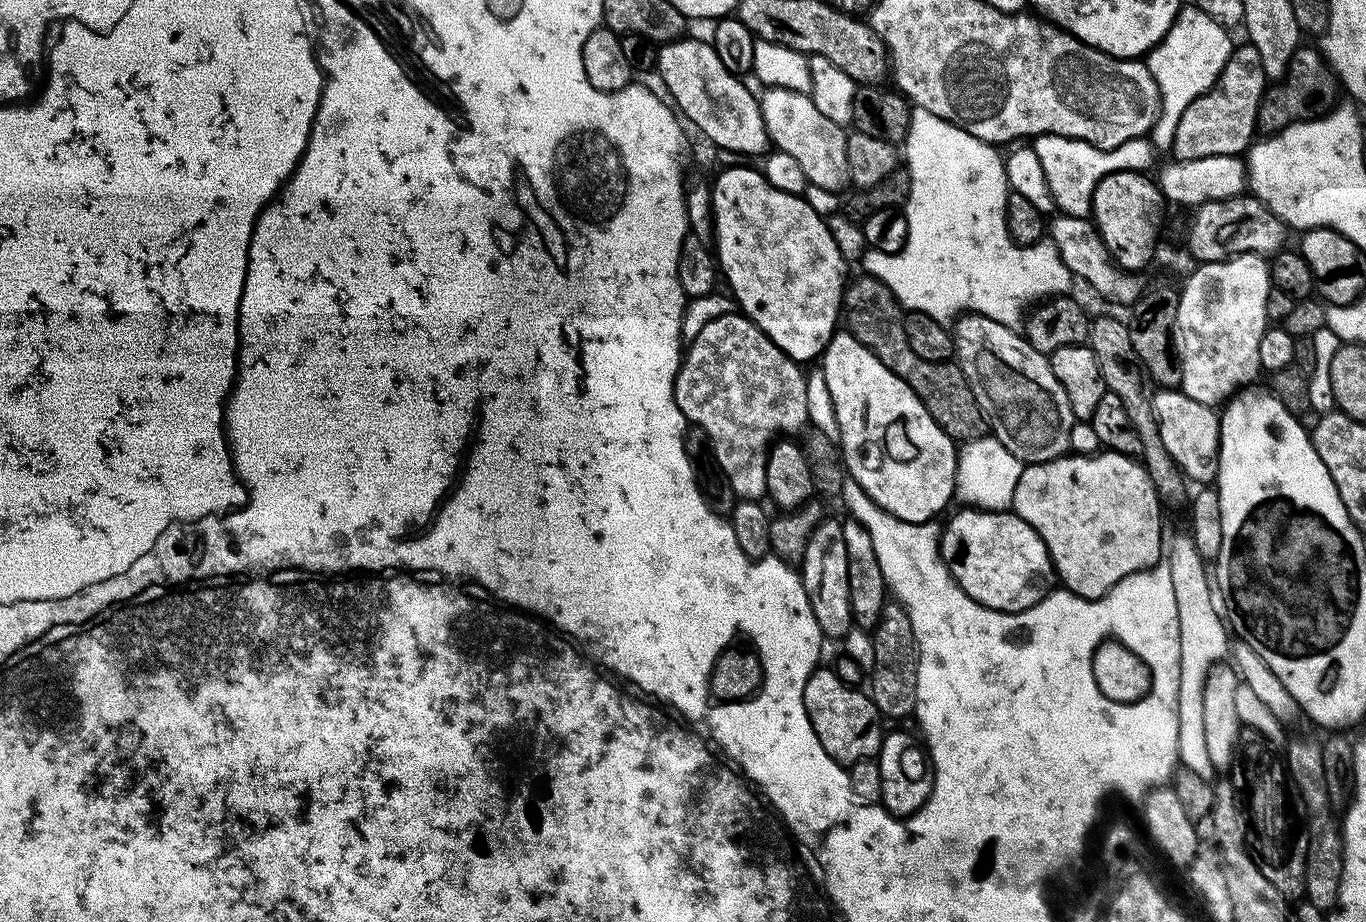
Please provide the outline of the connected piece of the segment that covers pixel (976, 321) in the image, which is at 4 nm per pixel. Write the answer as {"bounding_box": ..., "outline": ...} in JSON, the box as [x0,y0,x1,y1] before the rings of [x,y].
{"bounding_box":[950,314,1074,465],"outline":[[[964,314],[951,325],[950,331],[956,341],[955,363],[960,365],[966,382],[970,382],[970,390],[974,390],[974,398],[984,412],[991,435],[1002,442],[1002,446],[1006,446],[1006,450],[1010,450],[1021,465],[1050,462],[1065,455],[1070,449],[1074,417],[1070,401],[1066,399],[1066,390],[1062,390],[1062,382],[1054,378],[1048,356],[1034,350],[1034,346],[1030,346],[1030,342],[1016,328],[1007,328],[1002,322],[994,322],[994,318]]]}

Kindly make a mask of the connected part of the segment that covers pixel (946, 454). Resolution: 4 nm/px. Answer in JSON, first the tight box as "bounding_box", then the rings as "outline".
{"bounding_box":[822,330,958,524],"outline":[[[847,330],[833,332],[830,342],[824,347],[822,363],[824,363],[824,388],[828,391],[829,398],[832,399],[832,412],[836,415],[837,426],[840,427],[838,444],[842,449],[842,459],[847,475],[851,479],[856,480],[858,486],[862,486],[864,493],[882,511],[890,513],[891,516],[897,516],[899,520],[905,520],[911,524],[926,524],[935,521],[937,519],[936,515],[948,503],[953,503],[954,500],[956,490],[956,457],[958,455],[957,445],[941,430],[938,422],[934,422],[934,418],[930,418],[930,414],[926,410],[926,406],[922,406],[918,394],[914,394],[914,390],[910,390],[910,386],[906,386],[906,382],[902,382],[902,378],[898,378],[898,374],[894,374],[894,370],[886,370],[886,366],[882,366],[882,362],[878,362],[876,355],[866,346],[862,346],[862,342],[858,342],[858,338],[854,338],[851,332]]]}

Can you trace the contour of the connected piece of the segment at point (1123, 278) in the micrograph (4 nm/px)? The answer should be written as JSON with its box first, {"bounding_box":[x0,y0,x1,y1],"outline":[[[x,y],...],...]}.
{"bounding_box":[1048,214,1144,306],"outline":[[[1065,214],[1057,215],[1056,219],[1051,219],[1048,232],[1052,243],[1055,245],[1063,264],[1071,270],[1072,274],[1080,281],[1084,280],[1092,286],[1100,295],[1130,306],[1136,302],[1144,291],[1144,285],[1140,276],[1135,273],[1127,273],[1115,266],[1108,251],[1093,225],[1083,218],[1074,218]]]}

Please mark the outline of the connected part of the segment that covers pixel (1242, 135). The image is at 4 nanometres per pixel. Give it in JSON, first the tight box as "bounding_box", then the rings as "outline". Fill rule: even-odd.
{"bounding_box":[1171,42,1270,160],"outline":[[[1251,42],[1237,43],[1222,74],[1211,90],[1194,98],[1186,106],[1186,114],[1178,122],[1171,155],[1176,160],[1210,158],[1211,156],[1240,156],[1247,153],[1257,135],[1258,110],[1270,81],[1262,66],[1262,57]],[[1236,88],[1236,96],[1232,91]]]}

